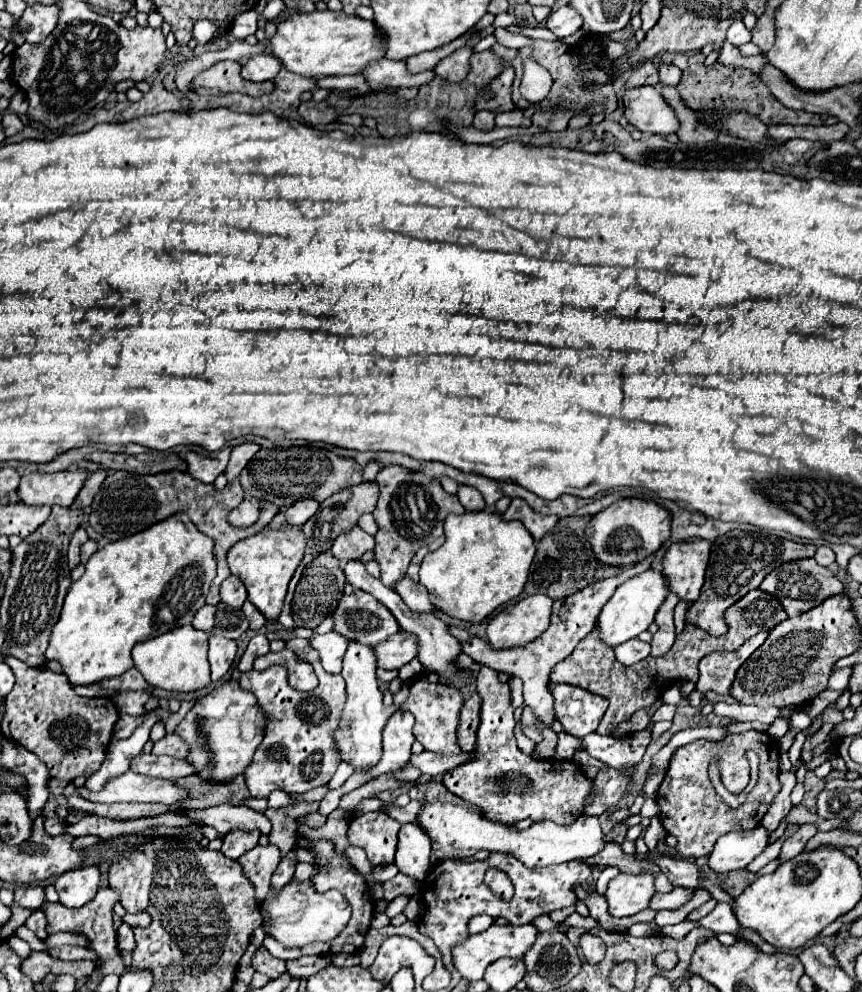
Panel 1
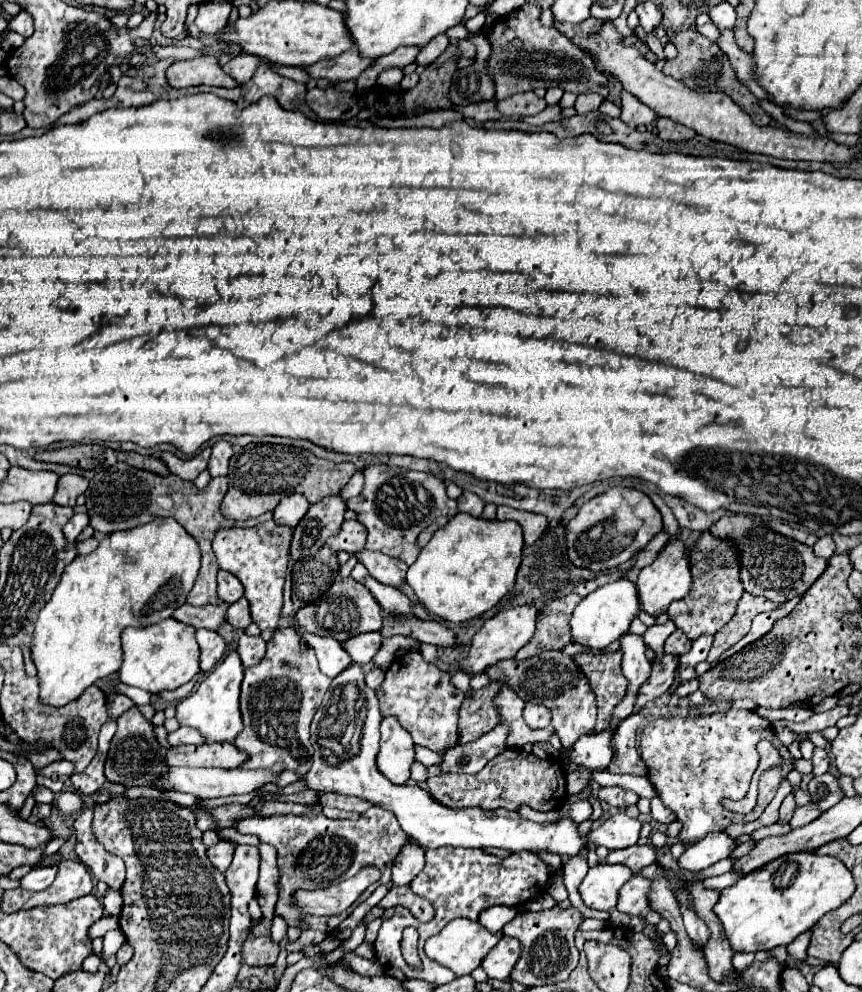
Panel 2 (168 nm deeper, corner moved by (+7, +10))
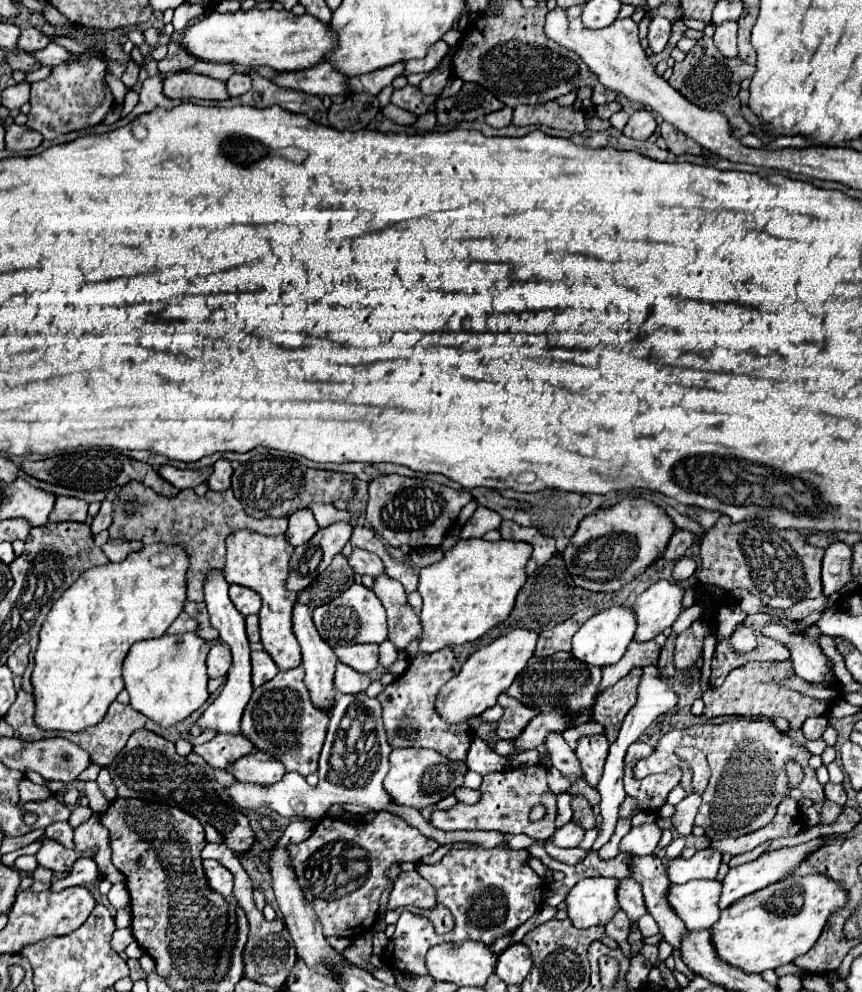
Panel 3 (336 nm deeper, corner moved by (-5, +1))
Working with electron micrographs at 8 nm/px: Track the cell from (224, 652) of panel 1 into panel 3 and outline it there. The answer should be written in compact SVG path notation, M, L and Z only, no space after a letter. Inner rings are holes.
M214 643L208 653L208 677L216 679L216 677L226 675L230 665L232 665L232 653L230 653L228 645Z

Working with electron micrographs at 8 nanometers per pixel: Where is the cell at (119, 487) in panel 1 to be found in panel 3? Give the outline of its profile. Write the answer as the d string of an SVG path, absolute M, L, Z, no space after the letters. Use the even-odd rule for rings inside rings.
M128 483L122 487L120 497L114 501L114 521L110 525L110 537L126 541L142 541L146 545L164 543L164 545L184 545L188 551L188 599L204 599L204 579L210 569L224 569L226 537L238 529L252 529L264 535L278 535L286 531L286 517L280 519L252 519L244 513L240 501L230 489L226 491L208 491L204 497L198 497L192 489L180 491L176 497L156 495L152 489L142 483Z

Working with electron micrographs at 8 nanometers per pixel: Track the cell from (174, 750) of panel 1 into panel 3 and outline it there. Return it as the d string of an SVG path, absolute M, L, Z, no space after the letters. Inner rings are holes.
M216 735L212 741L194 747L194 753L198 753L206 763L210 763L214 769L226 771L236 759L246 757L254 753L256 747L252 747L252 741L244 735Z

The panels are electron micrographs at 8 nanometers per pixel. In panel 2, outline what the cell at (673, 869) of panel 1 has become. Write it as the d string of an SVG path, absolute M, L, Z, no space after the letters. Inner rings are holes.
M630 846L630 848L624 848L624 850L612 850L602 862L606 864L626 864L634 874L640 872L640 868L652 864L652 862L658 862L658 854L652 846Z

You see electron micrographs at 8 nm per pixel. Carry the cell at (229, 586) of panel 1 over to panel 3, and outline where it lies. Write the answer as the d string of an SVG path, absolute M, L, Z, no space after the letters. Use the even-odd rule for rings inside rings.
M230 585L230 599L232 599L232 603L236 605L236 609L244 617L252 615L252 613L258 613L260 605L262 605L260 595L256 591L252 591L252 589L242 587L242 585Z

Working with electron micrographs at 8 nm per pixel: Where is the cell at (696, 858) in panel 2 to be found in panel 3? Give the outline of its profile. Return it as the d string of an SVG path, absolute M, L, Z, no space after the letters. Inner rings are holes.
M716 849L696 851L694 857L690 859L684 859L684 857L670 859L666 863L668 881L678 885L678 883L686 883L692 879L714 879L720 867L720 859L722 855Z

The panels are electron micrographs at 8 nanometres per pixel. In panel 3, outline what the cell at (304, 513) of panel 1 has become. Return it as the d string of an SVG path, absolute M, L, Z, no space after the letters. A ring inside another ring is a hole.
M300 509L296 513L292 513L288 517L288 529L286 529L286 541L292 545L292 547L298 547L298 545L304 545L308 543L316 531L318 531L318 523L312 515L310 509Z

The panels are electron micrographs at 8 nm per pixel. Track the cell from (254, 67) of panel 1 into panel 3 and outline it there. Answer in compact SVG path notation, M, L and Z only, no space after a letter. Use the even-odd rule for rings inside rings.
M234 73L228 81L226 81L226 89L228 89L228 95L230 97L240 97L244 93L248 93L252 89L252 81L248 75L242 75L242 73Z

